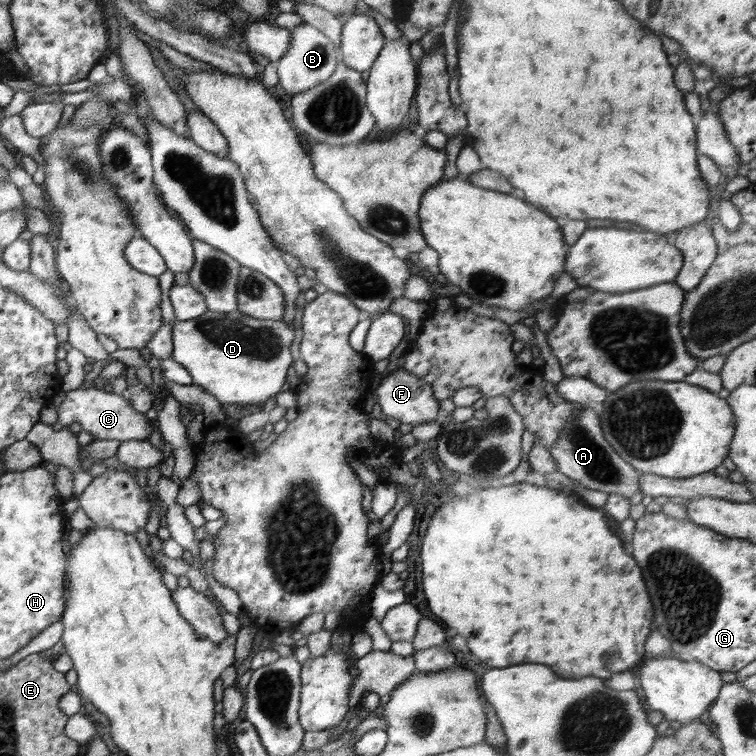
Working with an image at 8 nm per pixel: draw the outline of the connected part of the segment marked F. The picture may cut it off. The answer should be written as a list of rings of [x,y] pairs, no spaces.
[[[403,368],[383,378],[374,397],[386,416],[404,425],[424,425],[438,418],[439,401],[428,383]]]

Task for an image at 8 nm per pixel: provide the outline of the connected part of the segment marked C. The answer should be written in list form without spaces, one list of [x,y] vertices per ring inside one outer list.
[[[92,387],[84,390],[79,388],[68,392],[66,398],[57,408],[58,420],[52,426],[54,431],[60,431],[64,426],[72,423],[80,423],[82,430],[88,431],[95,440],[118,440],[118,441],[142,441],[148,440],[156,427],[154,422],[134,410],[130,402],[122,396],[98,390]]]

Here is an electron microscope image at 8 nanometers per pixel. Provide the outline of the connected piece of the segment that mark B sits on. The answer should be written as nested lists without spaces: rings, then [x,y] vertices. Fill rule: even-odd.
[[[306,22],[291,31],[292,43],[287,54],[284,54],[280,60],[277,60],[277,73],[282,89],[284,88],[288,94],[294,95],[298,94],[298,92],[312,90],[318,84],[326,82],[334,74],[338,66],[339,53],[324,34],[321,34],[317,28]]]

